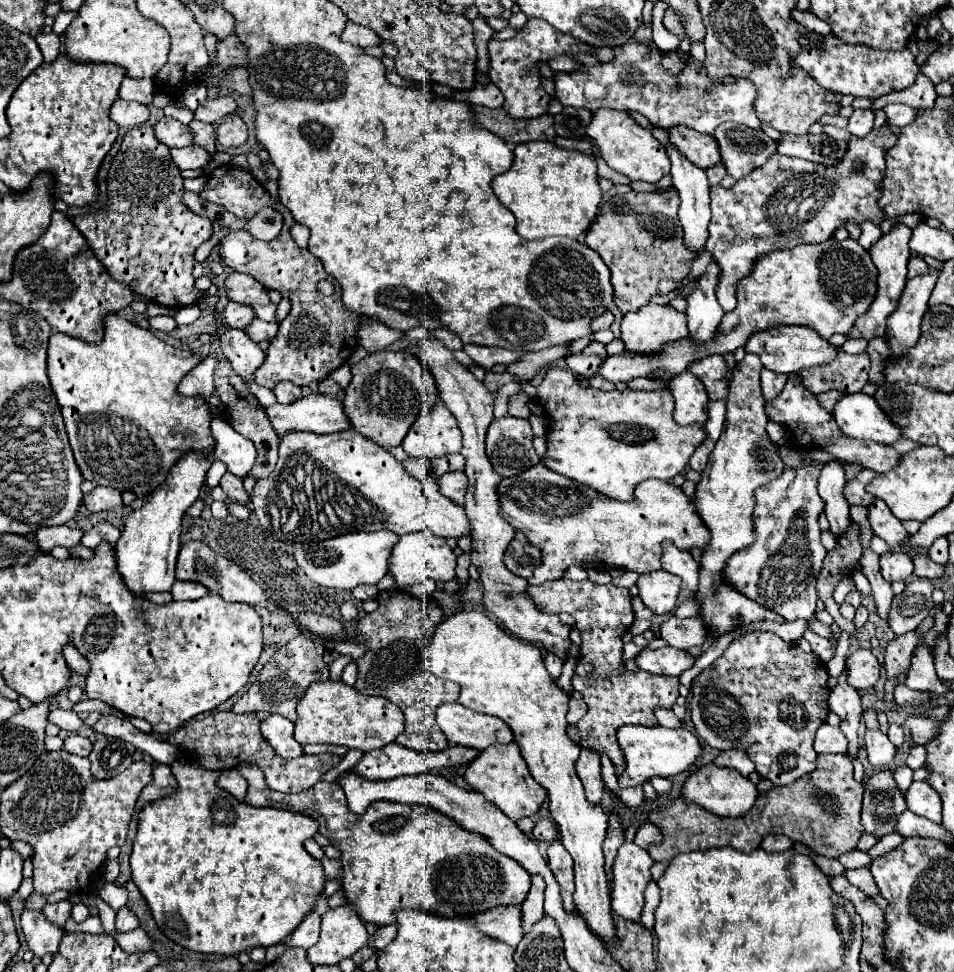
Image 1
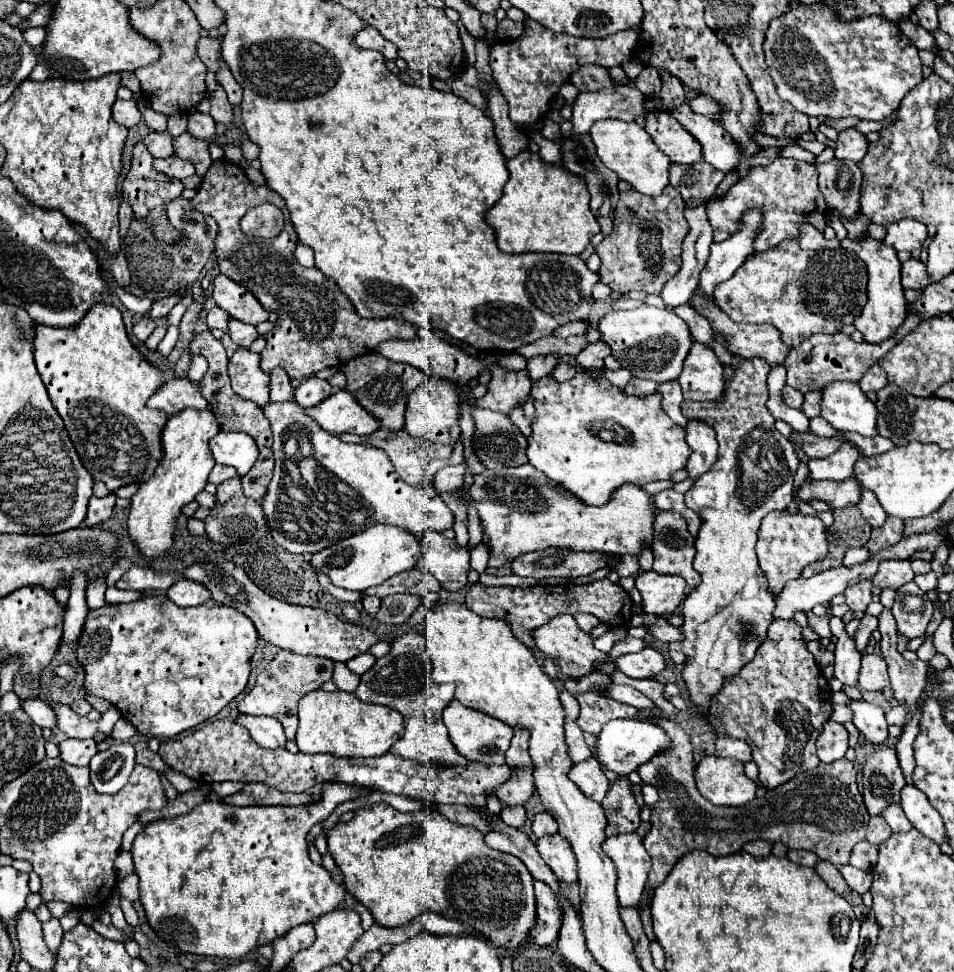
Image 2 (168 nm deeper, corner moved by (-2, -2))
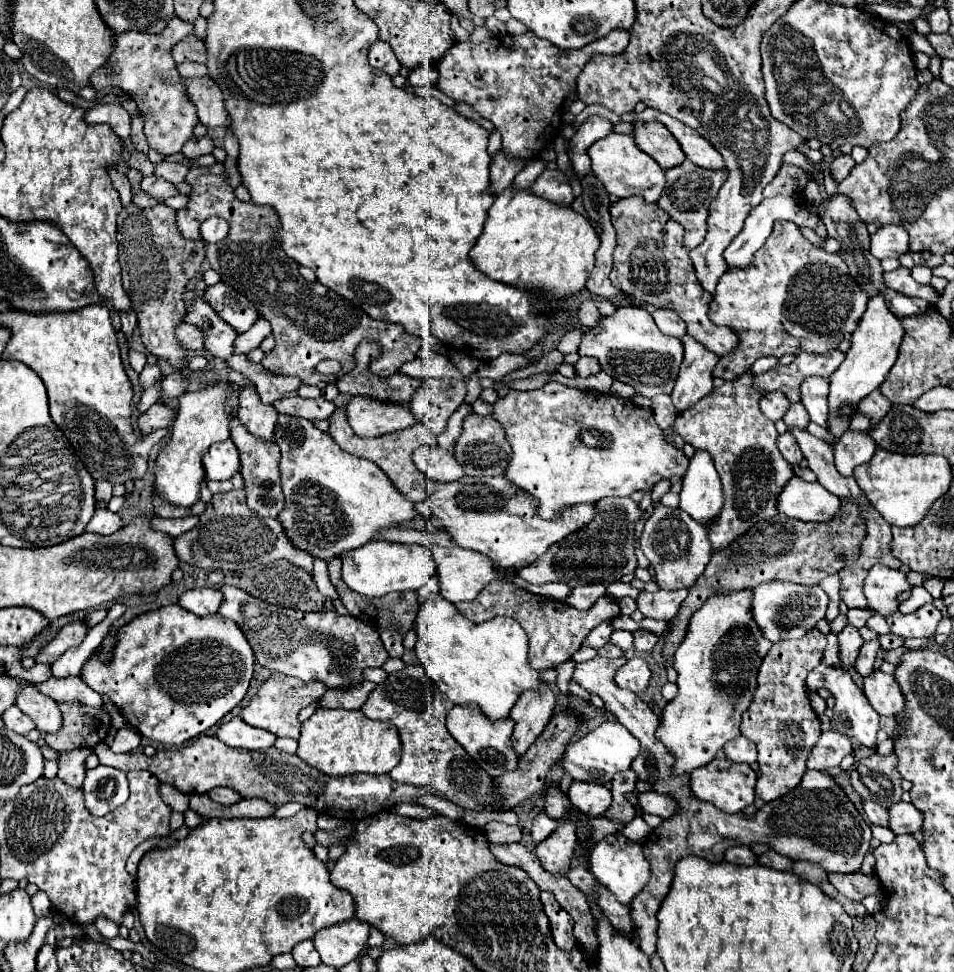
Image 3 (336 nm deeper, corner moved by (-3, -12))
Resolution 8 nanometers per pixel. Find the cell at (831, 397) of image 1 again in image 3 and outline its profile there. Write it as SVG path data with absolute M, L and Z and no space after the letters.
M801 402L791 404L791 408L787 410L787 414L783 416L783 422L791 428L791 426L799 426L799 428L807 428L809 424L809 414L805 410L805 406Z

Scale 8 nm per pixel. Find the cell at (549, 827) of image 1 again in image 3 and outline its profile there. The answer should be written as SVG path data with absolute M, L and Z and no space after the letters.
M547 814L535 816L533 828L531 828L533 840L535 840L535 842L543 842L543 838L547 838L547 836L551 836L551 834L555 832L555 826L557 826L557 822L551 820Z

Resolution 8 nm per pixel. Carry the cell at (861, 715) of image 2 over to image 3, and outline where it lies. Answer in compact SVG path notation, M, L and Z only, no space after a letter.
M819 664L815 670L811 670L807 680L811 686L823 686L823 688L831 690L831 694L835 696L835 706L833 706L835 730L841 734L847 734L851 740L857 740L863 746L873 748L877 742L877 732L879 732L879 714L875 714L875 710L871 708L871 704L865 698L865 694L851 680L851 674L843 668L831 668L831 666Z

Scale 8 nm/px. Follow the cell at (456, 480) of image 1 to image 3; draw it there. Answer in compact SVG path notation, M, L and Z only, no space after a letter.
M421 446L415 454L415 464L417 468L431 480L437 480L439 484L445 482L455 482L463 478L463 468L455 462L453 454L439 446Z

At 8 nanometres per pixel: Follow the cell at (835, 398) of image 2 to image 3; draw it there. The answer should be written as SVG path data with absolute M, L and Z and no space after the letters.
M811 376L801 384L801 402L805 404L811 422L829 428L829 380Z

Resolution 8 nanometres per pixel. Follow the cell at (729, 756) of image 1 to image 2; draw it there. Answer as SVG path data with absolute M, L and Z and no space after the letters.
M720 736L716 740L716 756L728 756L728 758L736 758L740 762L748 762L748 760L752 760L752 748L748 746L746 740Z

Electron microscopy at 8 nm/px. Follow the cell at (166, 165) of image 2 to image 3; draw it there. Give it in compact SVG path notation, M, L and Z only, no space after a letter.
M147 176L147 178L143 178L143 180L141 180L141 188L143 188L149 196L153 196L153 198L161 198L161 200L179 194L179 190L177 190L175 184L171 184L171 182L163 182L163 180L155 178L155 176Z

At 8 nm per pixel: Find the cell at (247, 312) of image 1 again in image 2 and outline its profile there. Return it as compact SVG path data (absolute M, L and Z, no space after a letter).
M214 306L212 310L208 310L208 314L206 314L204 322L206 322L206 326L208 326L210 330L214 330L214 328L220 328L220 330L224 330L224 332L226 332L228 318L230 318L230 316L226 316L226 312L222 312L222 308Z

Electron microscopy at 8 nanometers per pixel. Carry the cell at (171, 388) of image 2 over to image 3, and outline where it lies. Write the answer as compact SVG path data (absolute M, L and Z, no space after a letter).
M157 402L145 414L139 416L137 424L139 424L139 430L143 434L147 434L147 432L157 430L157 428L169 428L169 422L173 422L173 418L175 418L173 408L169 404Z

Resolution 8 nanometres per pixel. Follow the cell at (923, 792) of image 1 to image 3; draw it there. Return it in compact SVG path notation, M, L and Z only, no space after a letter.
M897 802L889 808L889 828L895 834L915 834L923 830L923 812L911 802Z

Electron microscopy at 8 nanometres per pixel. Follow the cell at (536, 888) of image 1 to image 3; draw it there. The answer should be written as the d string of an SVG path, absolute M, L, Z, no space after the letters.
M541 892L541 902L543 902L545 914L551 922L551 934L553 934L555 946L559 946L559 950L569 952L575 946L571 918L565 914L565 910L559 906L559 902L555 900L555 896L551 892Z

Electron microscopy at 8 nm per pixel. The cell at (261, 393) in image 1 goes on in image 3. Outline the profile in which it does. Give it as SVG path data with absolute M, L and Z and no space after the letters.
M279 414L277 426L275 426L275 442L281 448L281 486L285 496L285 506L279 512L279 522L283 530L287 530L287 536L299 550L307 550L313 558L321 558L329 562L329 558L341 556L347 550L359 548L379 536L383 530L401 528L401 522L409 522L419 516L415 510L415 502L403 498L395 486L391 486L391 480L379 466L375 466L371 460L363 460L359 456L351 456L343 452L335 440L313 426L313 422L299 418L299 416L287 416Z

